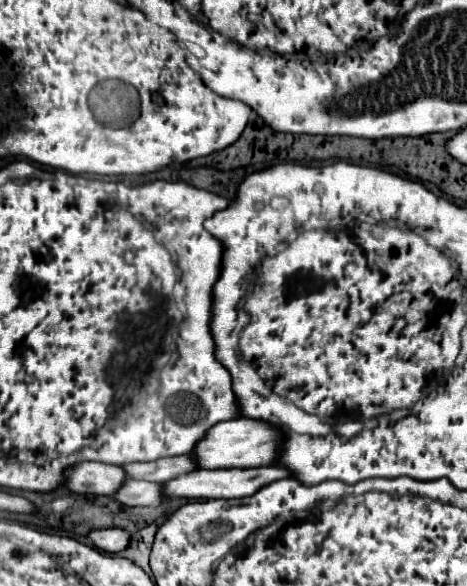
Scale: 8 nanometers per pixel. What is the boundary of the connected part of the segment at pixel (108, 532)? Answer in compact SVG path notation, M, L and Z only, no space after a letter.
M97 529L91 531L89 537L95 543L95 547L107 553L121 553L131 543L131 533L127 533L125 529Z

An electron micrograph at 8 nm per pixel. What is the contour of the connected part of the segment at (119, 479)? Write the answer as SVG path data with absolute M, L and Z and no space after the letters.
M85 461L79 467L71 467L71 475L67 475L65 487L75 493L91 493L91 495L115 495L123 483L129 479L123 467L105 465L95 461Z

